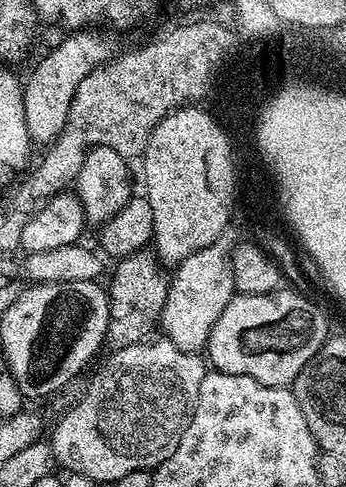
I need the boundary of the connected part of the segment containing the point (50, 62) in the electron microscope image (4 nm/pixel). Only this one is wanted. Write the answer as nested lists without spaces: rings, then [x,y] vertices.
[[[95,28],[78,29],[68,33],[65,40],[61,41],[33,70],[28,80],[26,78],[22,92],[24,94],[24,114],[27,122],[29,137],[32,141],[49,144],[57,139],[67,118],[71,100],[79,86],[79,82],[91,71],[105,65],[118,55],[117,40],[109,30]]]

